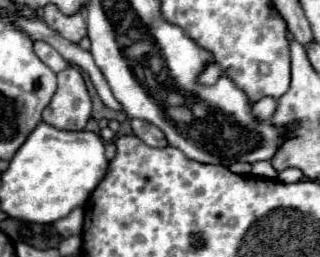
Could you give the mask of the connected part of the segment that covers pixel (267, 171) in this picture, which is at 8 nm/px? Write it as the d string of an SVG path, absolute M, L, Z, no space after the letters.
M258 161L258 163L254 163L254 165L252 165L252 175L258 177L258 179L270 179L270 181L278 179L276 169L274 169L268 161Z

